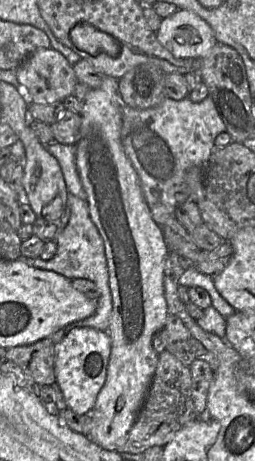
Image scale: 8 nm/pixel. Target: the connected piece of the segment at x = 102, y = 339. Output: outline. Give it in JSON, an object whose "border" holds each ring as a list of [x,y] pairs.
{"border":[[[76,327],[63,337],[57,347],[54,371],[67,408],[77,414],[85,414],[93,409],[97,395],[106,380],[110,352],[111,340],[107,331]]]}

